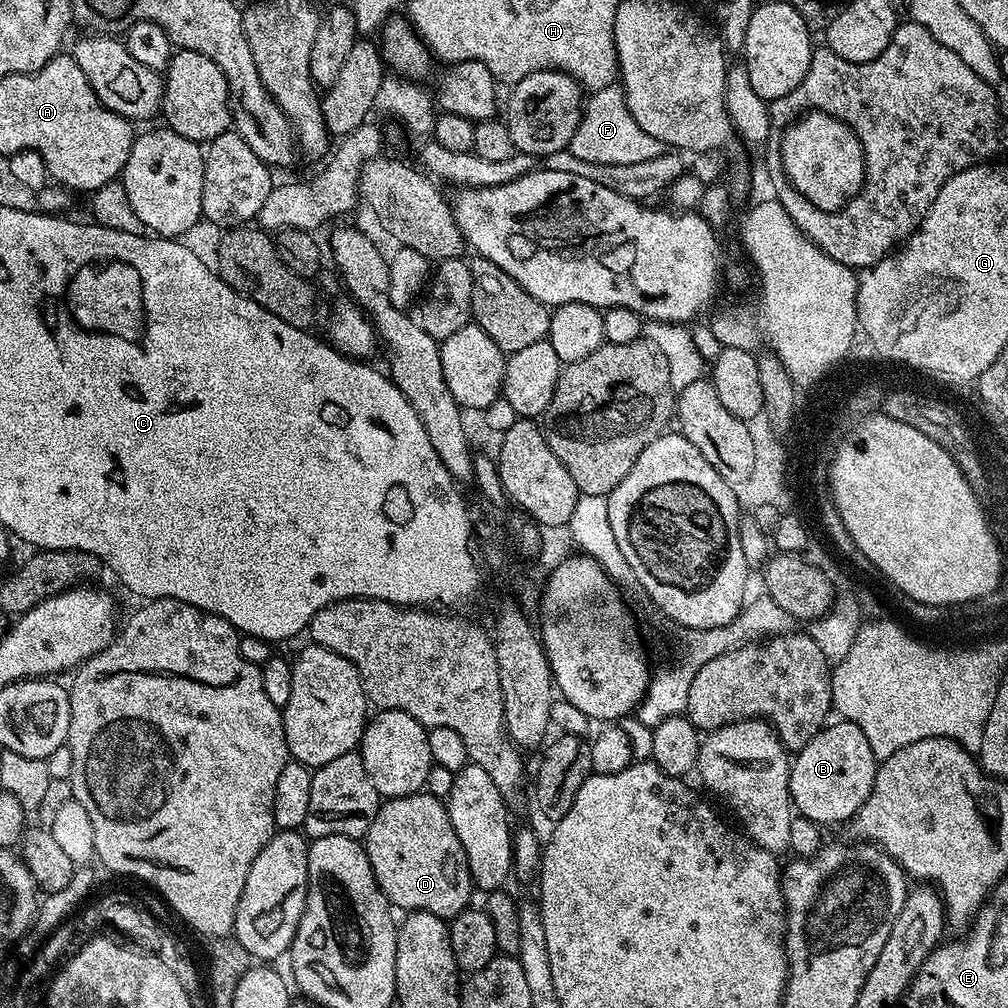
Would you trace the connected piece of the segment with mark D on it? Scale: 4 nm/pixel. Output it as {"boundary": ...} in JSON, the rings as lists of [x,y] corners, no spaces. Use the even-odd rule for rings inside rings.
{"boundary":[[[421,790],[409,796],[385,799],[374,822],[370,822],[367,834],[362,837],[362,843],[370,858],[374,878],[393,909],[404,908],[408,912],[429,912],[435,916],[451,918],[469,907],[471,900],[468,899],[474,893],[474,885],[470,866],[466,862],[466,850],[462,850],[458,834],[454,834],[445,801],[439,800],[437,796]]]}

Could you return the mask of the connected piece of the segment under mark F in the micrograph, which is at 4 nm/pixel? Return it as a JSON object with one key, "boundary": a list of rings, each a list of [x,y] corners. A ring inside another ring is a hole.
{"boundary":[[[619,83],[592,92],[585,101],[578,128],[568,149],[576,158],[602,165],[626,165],[656,158],[666,151],[661,140],[642,130],[635,121]]]}

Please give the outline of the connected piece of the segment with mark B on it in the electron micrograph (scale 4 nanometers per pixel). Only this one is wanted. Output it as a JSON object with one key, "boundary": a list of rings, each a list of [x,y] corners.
{"boundary":[[[840,718],[821,728],[806,746],[802,746],[800,752],[795,753],[788,773],[788,789],[792,795],[792,803],[795,811],[821,826],[827,824],[840,824],[851,821],[857,810],[864,805],[870,790],[874,786],[876,777],[876,765],[878,763],[874,750],[870,750],[870,742],[866,742],[866,734],[857,724],[851,724],[849,720]]]}

